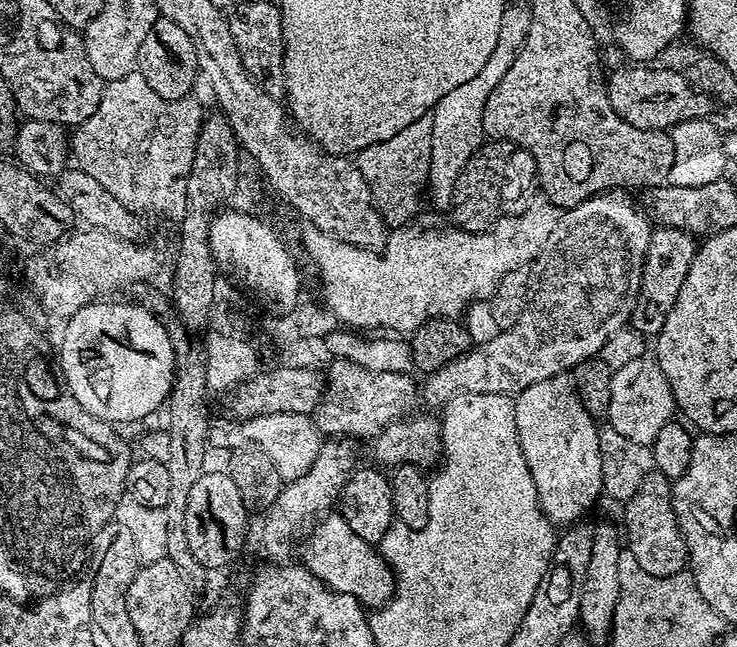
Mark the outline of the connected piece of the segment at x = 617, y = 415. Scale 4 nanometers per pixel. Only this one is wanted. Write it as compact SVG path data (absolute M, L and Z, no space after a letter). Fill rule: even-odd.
M647 355L625 360L615 371L608 378L607 423L618 430L618 434L626 434L626 438L634 442L651 445L658 430L666 426L673 419L672 412L677 411L670 386L655 359Z

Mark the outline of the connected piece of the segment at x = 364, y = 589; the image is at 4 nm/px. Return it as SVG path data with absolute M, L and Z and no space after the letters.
M332 510L308 532L300 548L299 559L327 588L353 596L361 605L378 606L393 592L394 573L387 560L369 541L363 540L340 517L339 511Z

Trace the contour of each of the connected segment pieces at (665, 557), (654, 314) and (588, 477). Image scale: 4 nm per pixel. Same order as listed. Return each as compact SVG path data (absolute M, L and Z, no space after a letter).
M655 470L640 479L624 504L624 536L628 539L631 559L646 570L646 574L666 576L683 573L686 549L676 515L672 509L672 486L669 477Z
M656 226L648 233L648 249L644 252L640 289L636 292L636 305L632 308L631 327L641 334L654 334L659 331L664 317L680 293L680 286L688 266L696 253L698 244L689 232L677 228Z
M564 374L525 384L515 393L513 412L516 437L526 458L530 478L534 478L540 509L556 526L579 521L576 519L590 511L604 492L597 421L584 409L571 379Z

